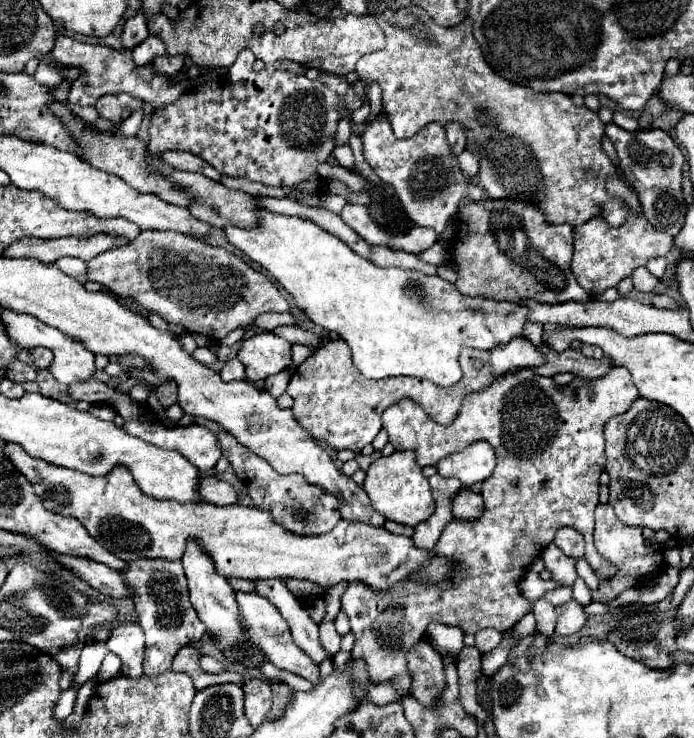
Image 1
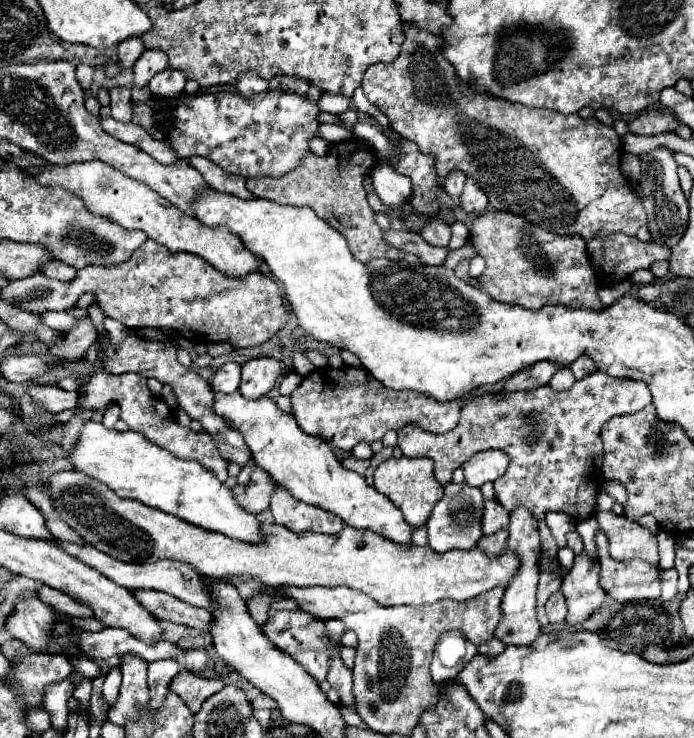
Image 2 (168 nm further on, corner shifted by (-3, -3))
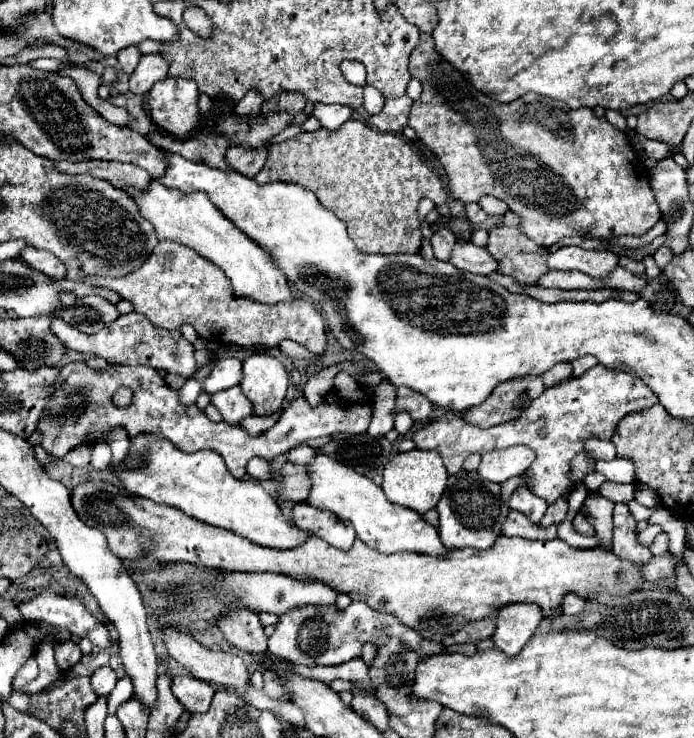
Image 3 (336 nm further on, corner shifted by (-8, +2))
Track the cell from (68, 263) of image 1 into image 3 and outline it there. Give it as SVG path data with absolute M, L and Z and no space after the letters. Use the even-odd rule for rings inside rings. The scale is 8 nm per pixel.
M25 245L23 251L21 251L21 259L23 259L27 265L31 265L33 269L45 273L47 277L57 277L57 279L63 279L63 277L65 277L63 263L61 263L53 253L39 251L39 249L33 249L31 245Z

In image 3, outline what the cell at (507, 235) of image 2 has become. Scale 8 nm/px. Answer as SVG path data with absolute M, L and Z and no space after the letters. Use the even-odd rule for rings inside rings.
M511 211L503 217L503 225L489 231L487 249L499 261L499 273L517 279L519 283L535 285L547 271L547 247L523 237L519 219Z

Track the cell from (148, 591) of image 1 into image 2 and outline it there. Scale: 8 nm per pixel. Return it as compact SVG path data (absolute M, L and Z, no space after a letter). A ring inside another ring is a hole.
M150 662L148 664L148 688L150 688L150 702L148 706L154 710L162 706L162 698L168 692L170 680L178 674L176 662Z

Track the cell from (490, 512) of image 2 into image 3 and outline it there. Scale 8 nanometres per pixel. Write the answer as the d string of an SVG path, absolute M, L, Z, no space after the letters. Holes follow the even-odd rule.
M511 511L507 517L507 525L503 525L505 537L523 537L523 539L555 539L557 537L557 525L551 525L549 529L541 525L527 523L527 517L519 511Z

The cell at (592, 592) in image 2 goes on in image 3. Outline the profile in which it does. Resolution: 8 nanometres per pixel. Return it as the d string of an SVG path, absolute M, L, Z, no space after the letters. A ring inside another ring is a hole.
M589 493L581 513L587 517L587 521L595 527L597 537L601 539L601 547L609 547L611 545L611 531L613 531L613 501L601 497L599 493Z

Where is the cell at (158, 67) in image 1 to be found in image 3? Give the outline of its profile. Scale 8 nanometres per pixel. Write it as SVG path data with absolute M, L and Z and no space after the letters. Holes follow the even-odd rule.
M167 77L163 81L157 81L149 93L147 105L149 105L149 115L151 121L165 129L165 133L175 135L177 139L187 137L193 129L197 129L201 125L201 113L199 113L199 89L195 85L195 81L191 79L175 79L175 77Z

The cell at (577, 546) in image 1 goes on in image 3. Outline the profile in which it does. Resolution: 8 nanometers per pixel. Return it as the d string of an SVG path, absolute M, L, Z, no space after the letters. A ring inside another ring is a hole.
M581 513L575 515L575 519L573 519L573 527L575 527L579 533L583 533L583 535L595 535L595 529L589 525L589 521L587 521Z

